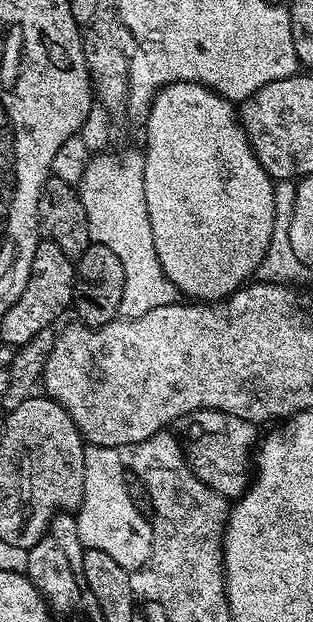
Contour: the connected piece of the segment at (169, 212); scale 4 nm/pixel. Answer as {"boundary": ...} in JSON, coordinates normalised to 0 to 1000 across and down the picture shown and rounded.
{"boundary":[[[553,132],[543,138],[521,138],[502,148],[486,170],[476,177],[470,204],[476,203],[476,236],[460,236],[463,249],[463,320],[479,344],[479,363],[492,370],[492,389],[502,394],[502,408],[514,415],[514,428],[540,447],[581,474],[601,476],[617,482],[716,482],[735,473],[754,471],[799,452],[805,441],[831,429],[837,416],[850,412],[850,402],[869,386],[872,352],[882,347],[882,328],[875,315],[875,288],[859,285],[856,275],[834,280],[847,268],[831,273],[821,270],[834,265],[818,246],[796,254],[796,249],[815,244],[808,235],[783,241],[796,227],[796,217],[770,222],[770,214],[783,211],[780,201],[764,195],[760,178],[744,177],[744,170],[728,164],[716,150],[690,143],[671,143],[665,138],[645,138],[636,132]]]}

